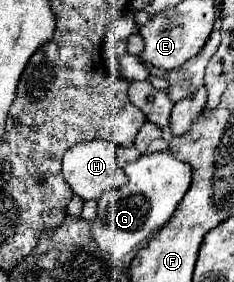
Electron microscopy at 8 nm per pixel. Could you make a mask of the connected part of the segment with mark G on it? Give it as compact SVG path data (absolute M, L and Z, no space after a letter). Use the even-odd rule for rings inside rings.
M151 153L139 157L135 163L129 163L127 177L129 181L123 187L105 193L97 201L97 217L93 219L89 233L97 247L113 259L123 259L173 217L179 201L190 187L191 166L169 153Z

